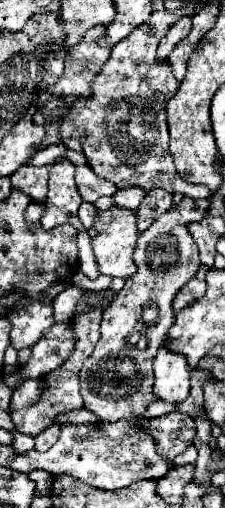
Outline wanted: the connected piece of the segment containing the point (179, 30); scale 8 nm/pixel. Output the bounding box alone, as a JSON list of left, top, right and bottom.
[157,17,191,61]

